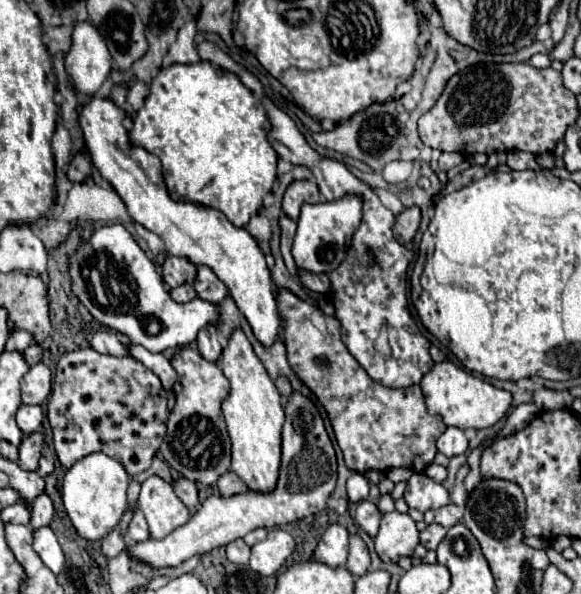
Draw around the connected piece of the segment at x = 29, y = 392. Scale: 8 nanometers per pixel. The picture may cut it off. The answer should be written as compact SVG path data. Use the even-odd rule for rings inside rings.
M33 365L21 381L21 397L25 405L41 405L51 393L51 371L47 365Z

